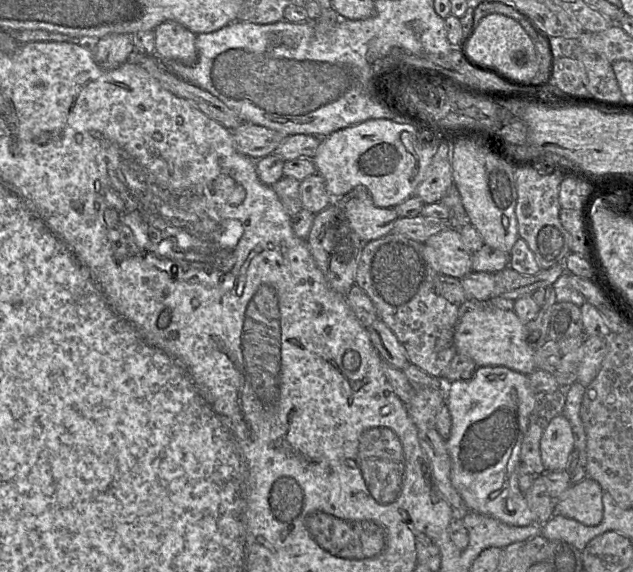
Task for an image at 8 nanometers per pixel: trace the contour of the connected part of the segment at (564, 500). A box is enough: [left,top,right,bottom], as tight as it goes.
[554,477,603,526]

